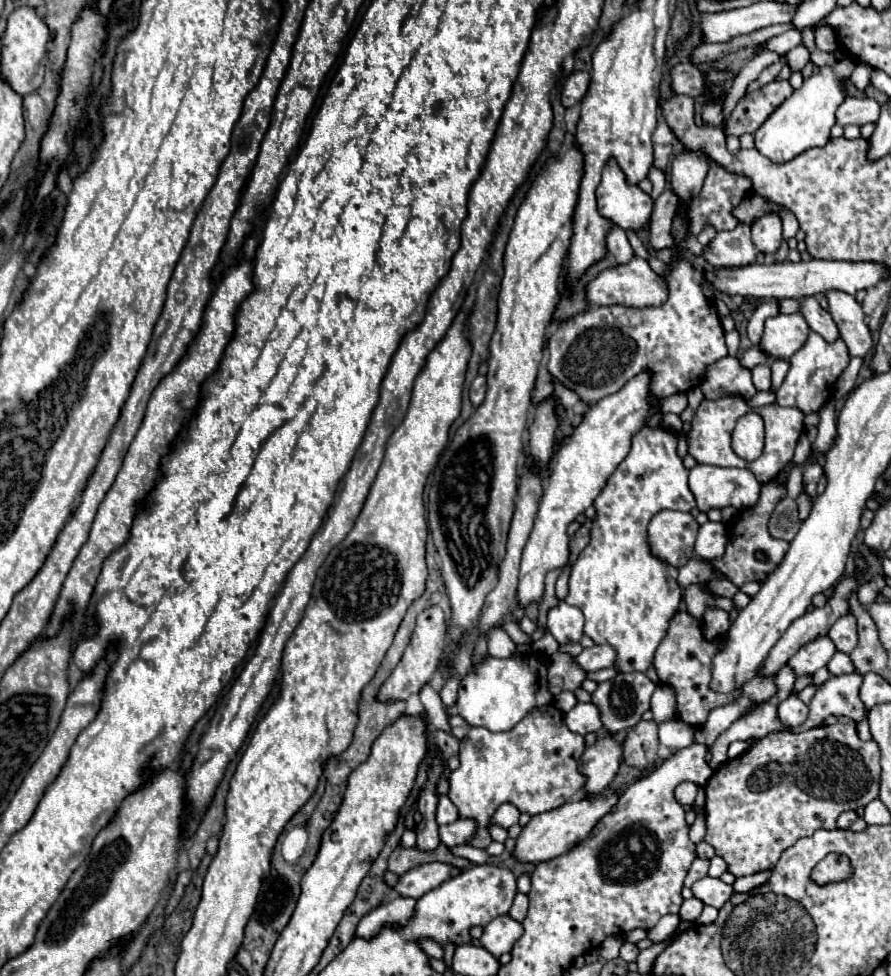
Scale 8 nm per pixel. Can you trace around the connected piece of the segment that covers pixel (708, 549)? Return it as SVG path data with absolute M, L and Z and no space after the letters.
M707 521L699 527L699 535L695 541L695 553L701 559L717 559L721 553L725 553L725 527L723 523Z

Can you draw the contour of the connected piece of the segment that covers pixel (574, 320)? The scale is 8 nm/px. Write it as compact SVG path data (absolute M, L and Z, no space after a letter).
M683 151L671 163L671 189L679 197L679 211L673 219L673 231L671 231L675 245L671 247L669 273L663 275L663 279L667 283L667 291L669 291L667 301L659 307L641 307L641 309L623 307L623 305L609 305L609 307L595 307L595 309L589 307L587 311L563 321L559 325L559 329L555 331L555 335L549 339L549 343L547 343L547 351L549 351L547 369L549 369L549 373L561 385L575 391L583 403L595 405L603 397L617 393L631 377L639 375L641 371L649 371L651 373L651 379L649 379L651 403L659 405L663 399L675 395L675 393L687 393L687 391L699 387L703 381L705 369L711 363L715 363L727 355L723 327L721 327L715 303L705 297L699 279L695 279L695 269L693 269L691 261L683 259L683 255L681 255L681 245L685 245L685 241L689 237L689 221L685 217L685 211L687 211L689 201L701 191L707 169L709 169L709 159L703 153Z

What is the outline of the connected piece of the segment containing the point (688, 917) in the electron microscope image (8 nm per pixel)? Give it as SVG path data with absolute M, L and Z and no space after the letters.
M691 897L691 899L683 901L683 905L681 905L681 909L679 909L679 917L681 917L681 921L695 923L697 917L701 915L701 911L703 911L703 903L697 901L695 897Z

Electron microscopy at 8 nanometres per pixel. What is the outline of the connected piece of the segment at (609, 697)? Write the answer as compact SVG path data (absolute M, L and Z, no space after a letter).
M619 673L619 675L615 675L615 679L597 685L597 689L591 695L591 703L599 709L603 729L607 733L611 733L613 737L617 737L619 733L633 729L641 721L641 715L649 709L649 699L651 699L653 691L655 691L655 685L651 683L651 679L647 675Z

